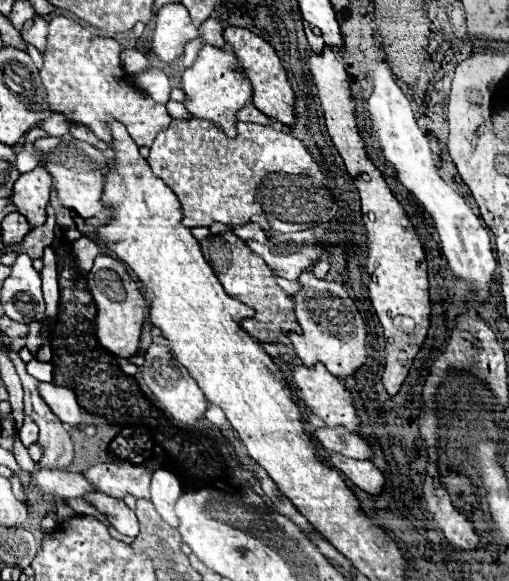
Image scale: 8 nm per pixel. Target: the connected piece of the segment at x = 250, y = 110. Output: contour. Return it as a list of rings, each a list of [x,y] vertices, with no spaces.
[[[252,103],[244,105],[240,111],[238,111],[238,121],[250,121],[250,123],[260,123],[260,125],[270,125],[272,119],[266,117],[264,113],[260,113]]]

